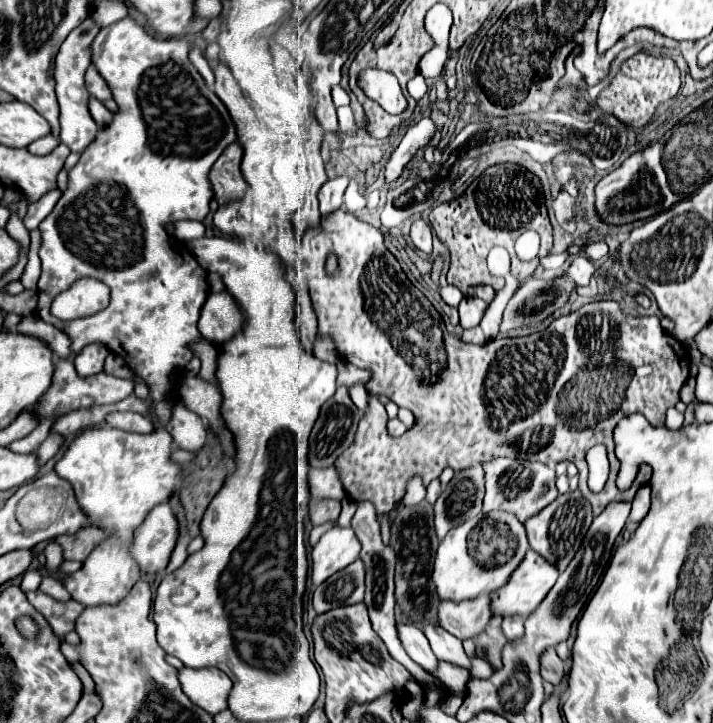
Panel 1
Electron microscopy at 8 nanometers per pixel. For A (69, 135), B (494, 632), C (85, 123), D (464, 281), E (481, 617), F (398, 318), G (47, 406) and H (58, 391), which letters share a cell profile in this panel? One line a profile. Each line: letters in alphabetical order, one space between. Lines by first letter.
A C
B
D
E
F
G H

